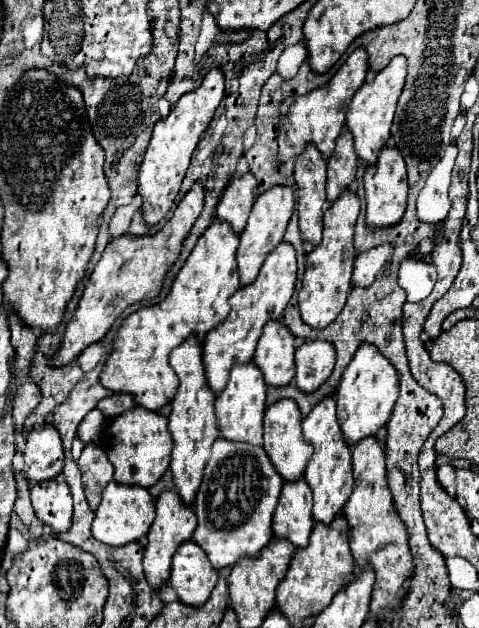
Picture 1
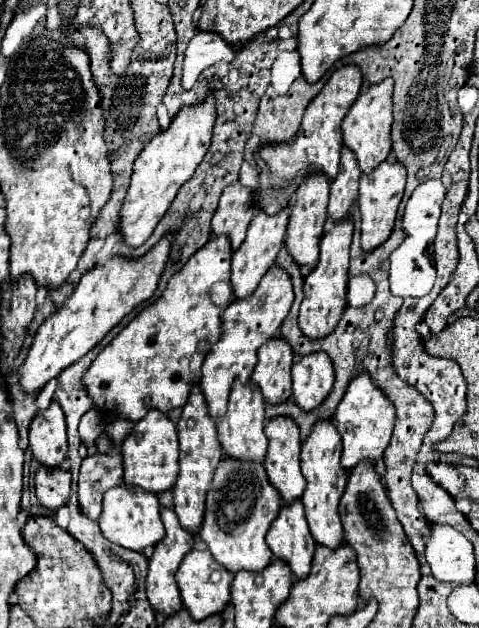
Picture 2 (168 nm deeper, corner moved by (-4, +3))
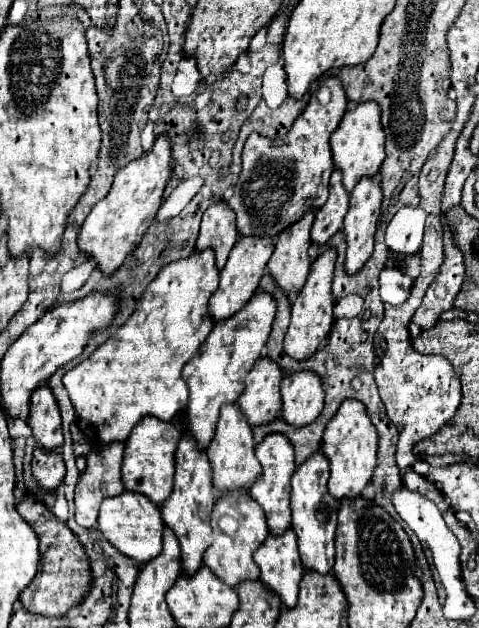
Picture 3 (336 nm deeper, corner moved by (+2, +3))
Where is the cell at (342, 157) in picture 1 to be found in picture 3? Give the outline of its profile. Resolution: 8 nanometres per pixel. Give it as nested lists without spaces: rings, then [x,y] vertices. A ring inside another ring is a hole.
[[[333,171],[331,185],[329,185],[329,199],[327,203],[315,213],[315,223],[311,229],[311,241],[315,245],[325,245],[341,227],[343,217],[347,213],[349,195],[341,183],[341,171]]]

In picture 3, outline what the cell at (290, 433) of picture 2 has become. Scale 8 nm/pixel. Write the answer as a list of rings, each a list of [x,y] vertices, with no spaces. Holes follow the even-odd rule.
[[[267,435],[255,449],[255,455],[263,467],[261,479],[251,487],[249,495],[261,505],[261,509],[267,515],[267,527],[271,535],[283,535],[291,527],[291,503],[289,503],[289,483],[291,477],[297,469],[295,465],[295,455],[293,455],[293,445],[283,439],[283,435]]]

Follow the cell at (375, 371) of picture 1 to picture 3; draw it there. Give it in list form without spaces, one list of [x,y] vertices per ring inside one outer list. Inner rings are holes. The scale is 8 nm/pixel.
[[[347,399],[337,415],[327,423],[325,435],[323,435],[323,455],[329,459],[331,477],[329,477],[329,493],[335,499],[355,499],[361,495],[363,487],[369,483],[375,459],[377,459],[377,431],[373,423],[369,423],[365,415],[365,407],[357,403],[355,399]]]

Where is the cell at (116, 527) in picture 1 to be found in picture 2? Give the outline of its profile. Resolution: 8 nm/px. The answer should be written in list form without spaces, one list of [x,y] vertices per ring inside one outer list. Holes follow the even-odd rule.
[[[117,485],[109,489],[103,497],[103,513],[99,517],[99,527],[105,539],[111,543],[117,543],[125,549],[133,551],[145,551],[147,547],[153,547],[159,543],[165,535],[163,523],[159,519],[159,501],[153,491],[145,491],[139,487],[127,487],[127,485]]]

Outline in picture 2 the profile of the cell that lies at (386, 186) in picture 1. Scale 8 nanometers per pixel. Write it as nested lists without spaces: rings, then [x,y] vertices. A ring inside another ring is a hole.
[[[383,161],[377,165],[377,169],[369,175],[361,175],[359,181],[359,209],[361,209],[361,247],[365,251],[371,251],[391,235],[397,219],[397,209],[403,197],[407,179],[407,169],[399,161]]]

